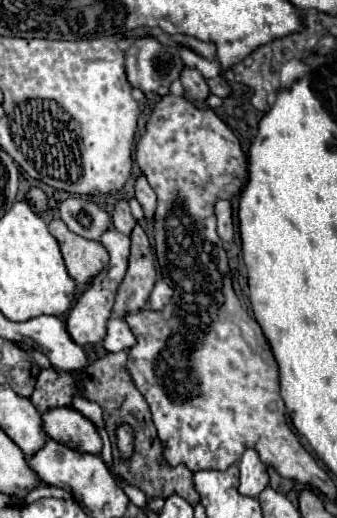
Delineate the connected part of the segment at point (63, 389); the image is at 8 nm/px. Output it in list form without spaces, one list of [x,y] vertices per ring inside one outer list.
[[[43,370],[37,378],[31,402],[43,414],[55,406],[71,406],[71,396],[75,394],[75,380],[69,374],[57,370]]]

